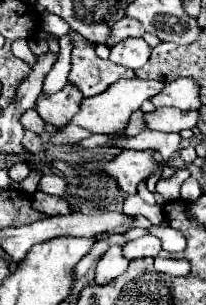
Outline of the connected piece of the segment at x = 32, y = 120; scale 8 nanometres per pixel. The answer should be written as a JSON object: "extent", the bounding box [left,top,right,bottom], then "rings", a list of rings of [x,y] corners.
{"extent":[21,109,45,135],"rings":[[[35,109],[25,111],[23,117],[21,117],[21,123],[23,123],[25,129],[29,129],[29,131],[33,131],[33,133],[37,133],[37,135],[41,135],[41,133],[45,131],[45,121],[37,115]]]}

